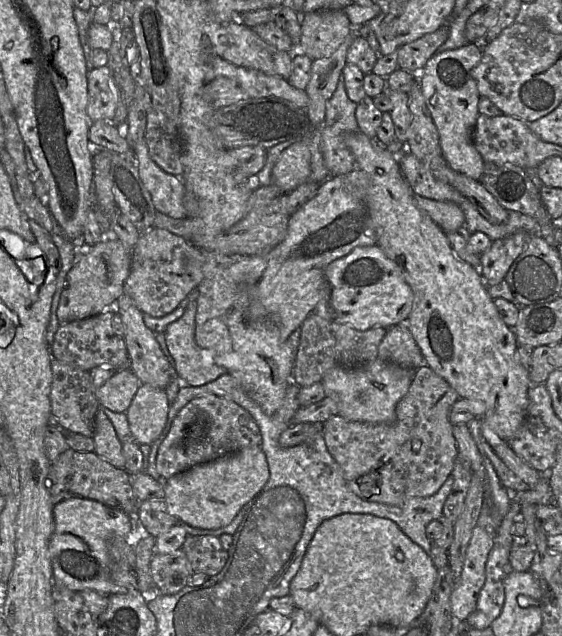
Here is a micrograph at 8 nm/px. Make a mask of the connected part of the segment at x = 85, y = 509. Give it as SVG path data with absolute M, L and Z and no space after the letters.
M73 496L54 505L53 517L54 531L49 541L48 551L55 584L78 592L90 589L105 595L127 592L127 588L118 586L112 580L112 558L108 550L108 539L115 535L126 538L132 529L129 514L119 508L88 498Z

